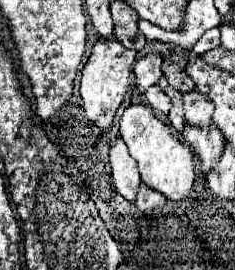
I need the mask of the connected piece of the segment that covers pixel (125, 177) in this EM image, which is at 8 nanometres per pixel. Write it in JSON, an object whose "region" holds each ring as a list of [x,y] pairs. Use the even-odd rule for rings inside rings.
{"region":[[[115,139],[107,147],[107,165],[111,165],[111,185],[127,197],[127,201],[135,201],[141,179],[137,171],[137,161],[129,155],[125,143],[117,143]]]}

